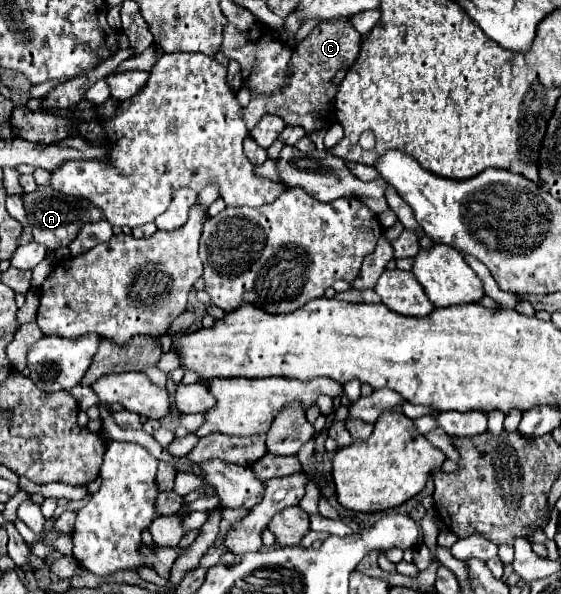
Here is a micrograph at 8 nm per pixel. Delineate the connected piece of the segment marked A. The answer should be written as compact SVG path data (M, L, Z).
M39 186L35 192L29 192L23 196L25 208L31 208L31 214L27 216L27 222L31 224L33 240L43 244L47 250L57 250L61 246L69 246L71 240L77 236L81 224L89 220L101 220L101 212L87 200L63 196L49 186Z

